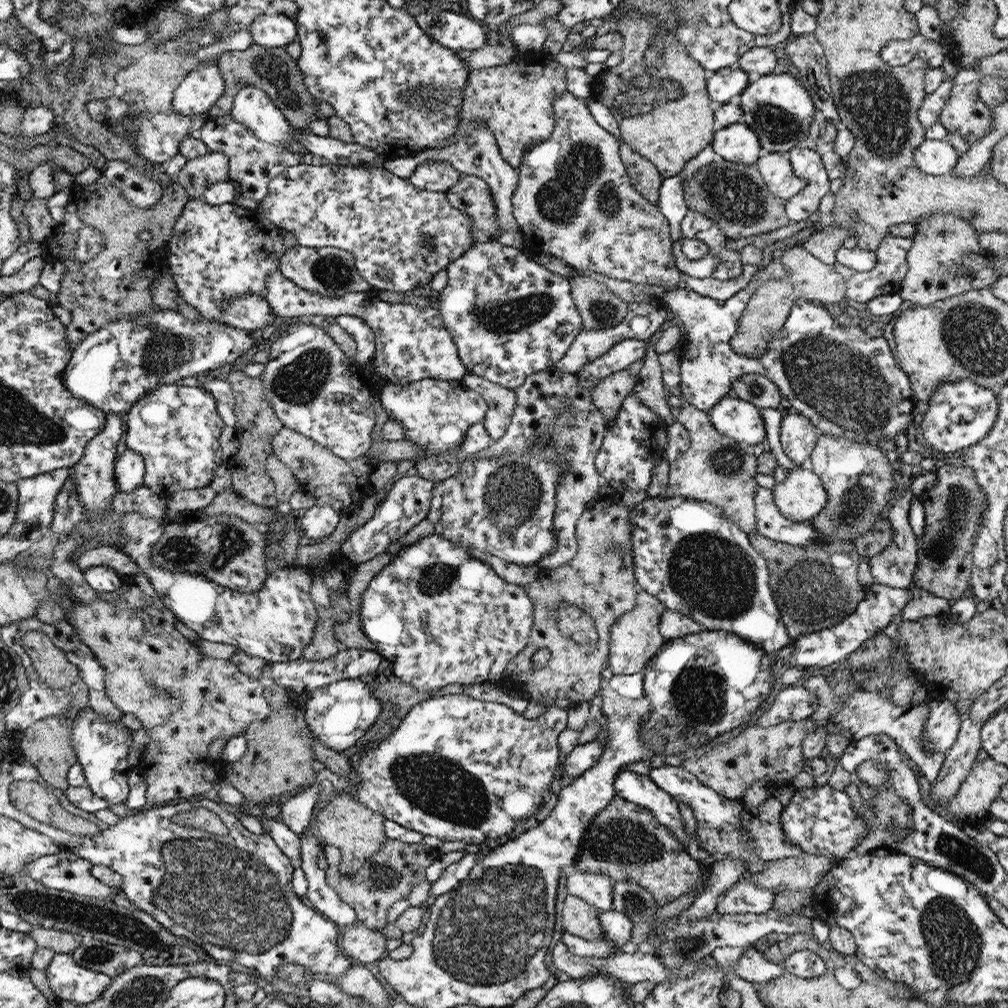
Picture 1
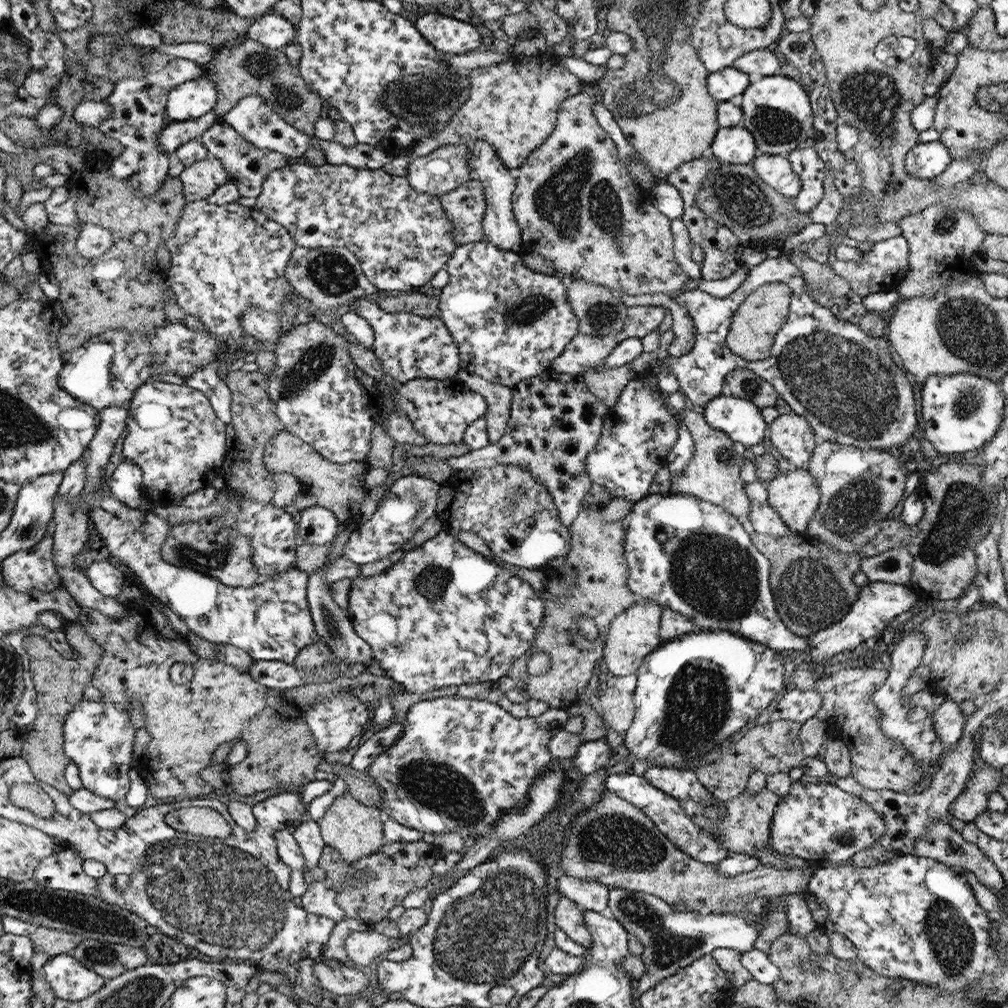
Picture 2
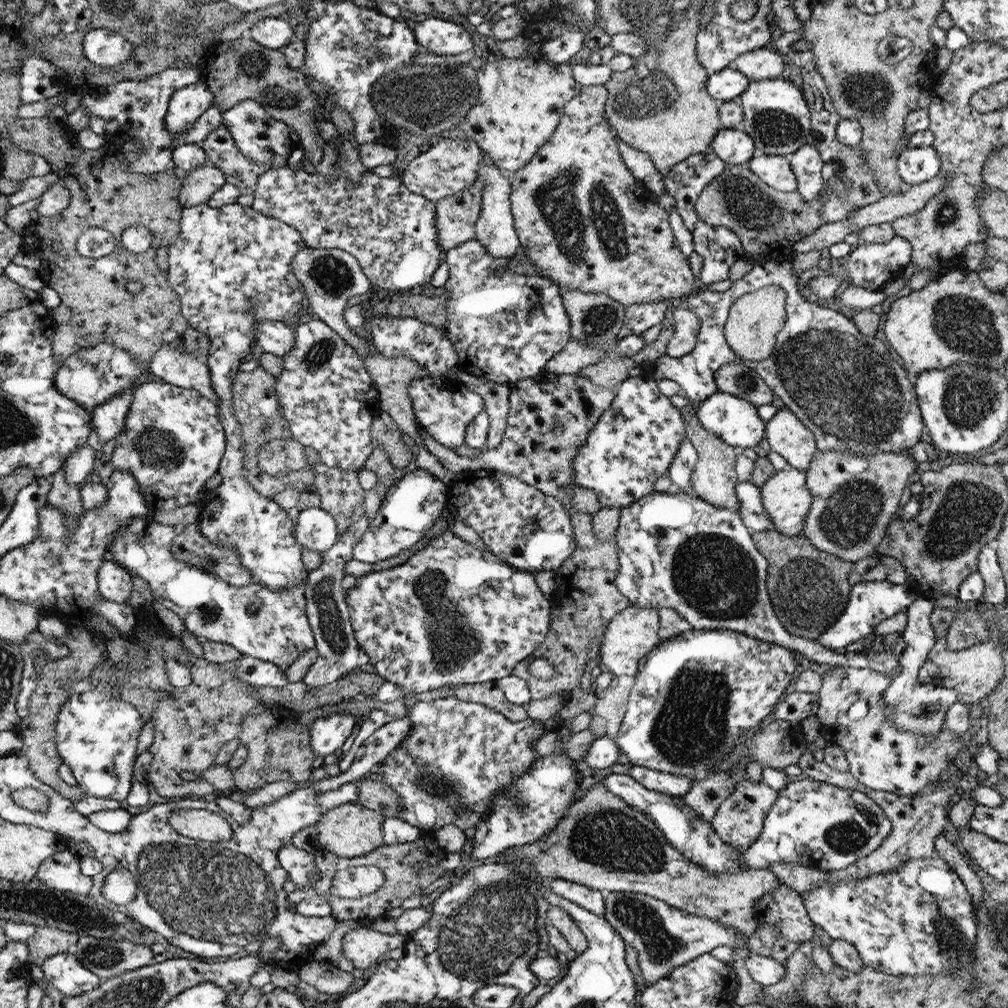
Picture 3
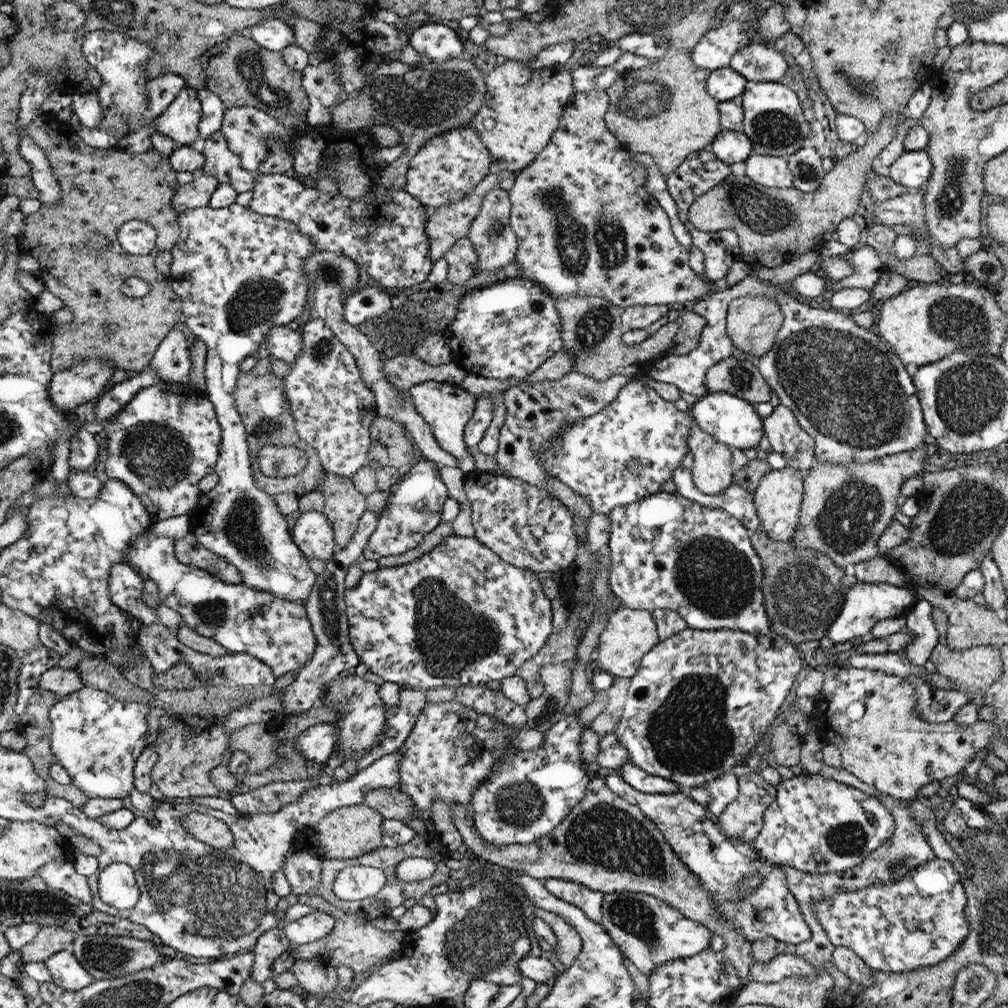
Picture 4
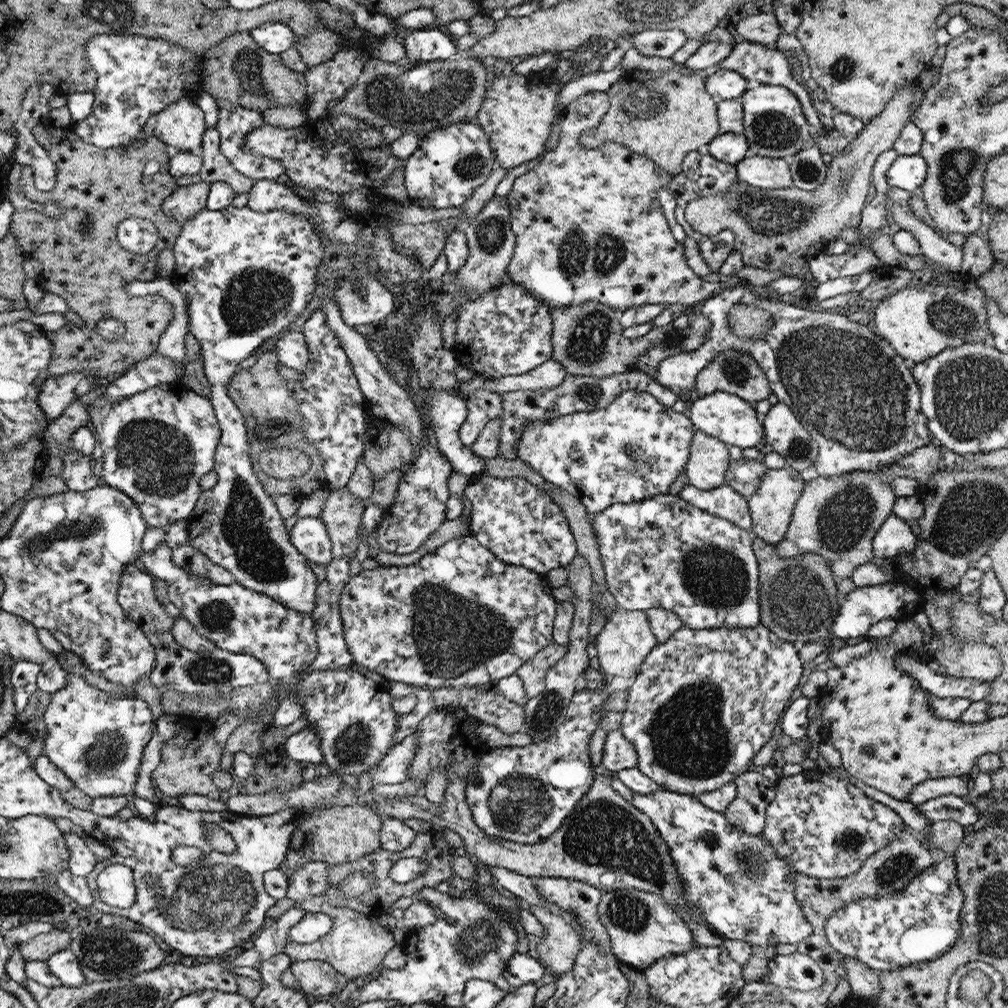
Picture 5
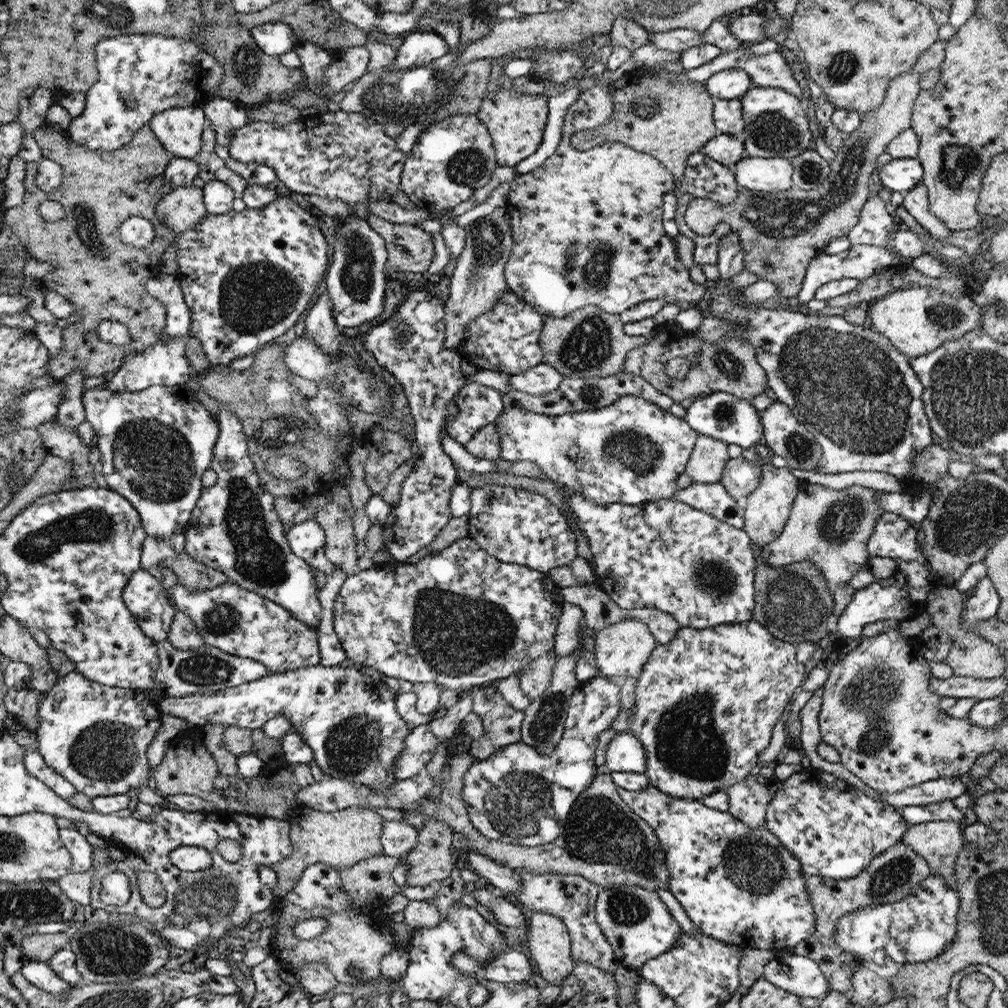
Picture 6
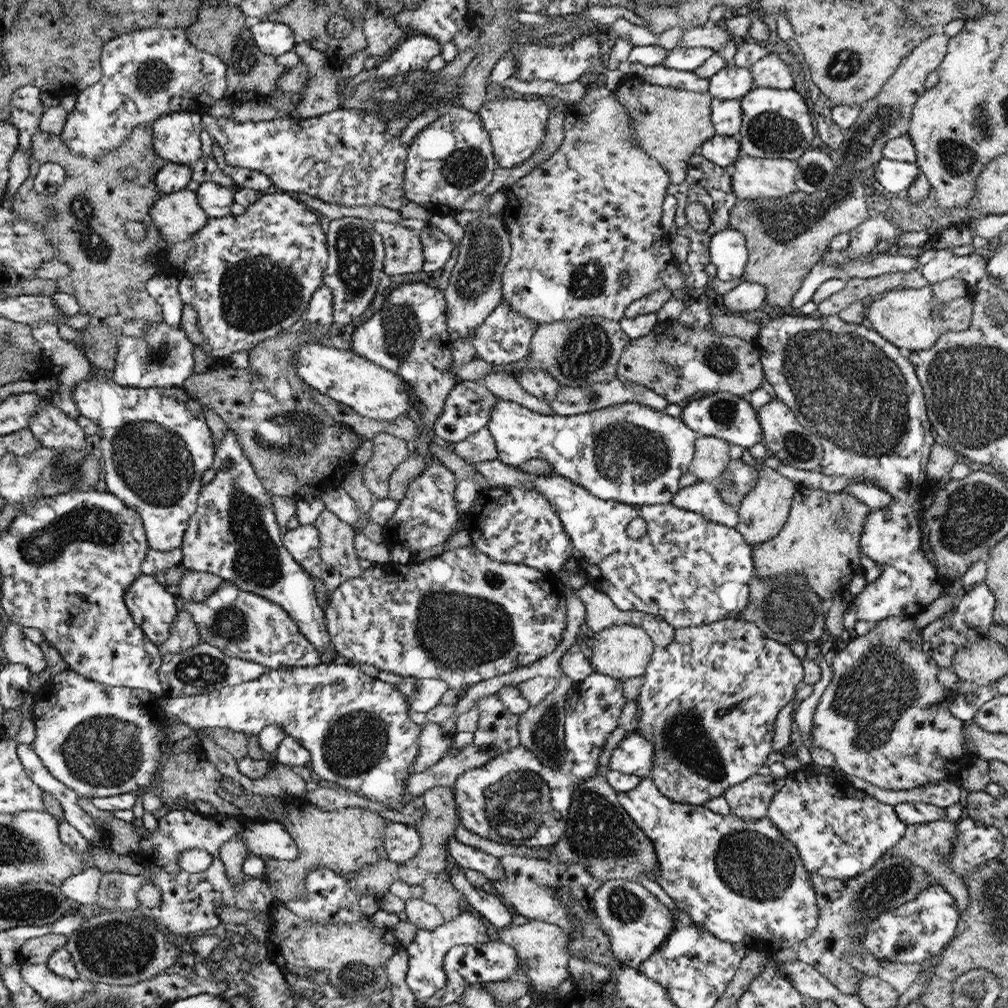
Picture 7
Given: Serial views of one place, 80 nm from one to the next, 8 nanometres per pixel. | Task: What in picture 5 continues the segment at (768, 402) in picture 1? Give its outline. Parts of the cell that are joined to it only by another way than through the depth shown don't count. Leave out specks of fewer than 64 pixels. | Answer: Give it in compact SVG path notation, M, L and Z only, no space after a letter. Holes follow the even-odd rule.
M728 350L728 352L720 353L720 356L716 356L716 360L712 360L712 364L708 364L700 372L694 388L700 396L710 395L717 391L728 392L729 394L738 395L739 398L750 404L766 400L771 394L768 380L756 360L750 356L750 353L736 352L736 350Z

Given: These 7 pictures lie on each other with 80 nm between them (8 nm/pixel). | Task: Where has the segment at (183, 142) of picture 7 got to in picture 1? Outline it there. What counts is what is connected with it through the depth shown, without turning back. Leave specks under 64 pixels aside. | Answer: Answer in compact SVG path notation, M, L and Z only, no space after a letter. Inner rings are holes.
M217 59L200 62L176 86L172 98L173 112L184 116L208 112L222 96L225 84Z

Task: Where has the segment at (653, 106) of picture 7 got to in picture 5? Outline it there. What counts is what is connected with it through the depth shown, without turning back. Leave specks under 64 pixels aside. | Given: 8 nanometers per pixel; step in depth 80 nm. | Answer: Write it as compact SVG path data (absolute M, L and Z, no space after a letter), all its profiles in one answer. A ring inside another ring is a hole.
M684 65L680 67L680 70L674 69L674 71L666 71L665 74L661 72L652 71L646 74L640 71L626 72L620 77L612 86L607 90L607 94L610 96L611 108L607 112L606 116L600 120L600 124L592 130L584 132L579 139L580 145L586 149L594 149L600 147L600 145L608 142L620 143L635 151L638 154L643 154L654 162L657 162L665 171L670 172L673 176L680 174L683 170L683 161L686 159L688 153L692 151L698 151L700 146L708 144L718 137L718 121L716 120L716 102L712 100L712 95L708 94L706 89L706 78L700 74L689 74L684 71Z

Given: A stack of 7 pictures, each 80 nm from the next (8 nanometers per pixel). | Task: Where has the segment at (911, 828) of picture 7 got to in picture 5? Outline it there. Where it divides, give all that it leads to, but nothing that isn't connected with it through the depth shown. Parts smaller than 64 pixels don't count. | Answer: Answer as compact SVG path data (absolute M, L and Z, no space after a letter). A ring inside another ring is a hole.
M934 821L930 826L930 836L924 838L928 850L936 848L944 853L944 856L953 857L961 851L966 839L964 827L953 821Z

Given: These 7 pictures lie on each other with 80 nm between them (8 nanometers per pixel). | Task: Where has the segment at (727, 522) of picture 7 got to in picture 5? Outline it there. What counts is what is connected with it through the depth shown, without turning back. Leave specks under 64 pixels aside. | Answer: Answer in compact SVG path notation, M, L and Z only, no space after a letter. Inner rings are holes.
M689 482L684 484L677 496L692 503L692 506L700 507L700 510L710 511L711 514L728 519L736 526L747 530L751 528L748 494L736 491L729 485L704 490L694 487Z

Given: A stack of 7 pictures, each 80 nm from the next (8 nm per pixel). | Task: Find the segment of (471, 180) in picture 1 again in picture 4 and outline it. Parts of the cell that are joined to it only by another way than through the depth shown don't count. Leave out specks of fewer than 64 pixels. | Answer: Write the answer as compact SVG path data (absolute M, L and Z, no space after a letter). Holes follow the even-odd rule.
M490 173L466 198L434 208L425 224L432 260L441 259L459 238L467 236L470 223L478 216L486 193L498 188L500 183L500 175Z

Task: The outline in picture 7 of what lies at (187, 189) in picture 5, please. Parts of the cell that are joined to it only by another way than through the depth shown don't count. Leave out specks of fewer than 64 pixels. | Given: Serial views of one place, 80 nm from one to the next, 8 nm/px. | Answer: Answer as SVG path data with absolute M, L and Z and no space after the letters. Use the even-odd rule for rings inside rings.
M185 188L160 197L151 206L150 215L159 232L162 232L167 251L176 242L188 240L199 232L209 218L199 205L198 194Z

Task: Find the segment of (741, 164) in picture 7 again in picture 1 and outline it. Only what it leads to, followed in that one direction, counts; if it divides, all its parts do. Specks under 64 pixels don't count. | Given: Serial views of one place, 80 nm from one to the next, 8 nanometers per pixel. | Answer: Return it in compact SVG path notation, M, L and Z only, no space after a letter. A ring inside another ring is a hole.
M769 152L755 163L759 166L762 179L768 190L785 201L798 194L805 185L793 171L790 160L790 152Z

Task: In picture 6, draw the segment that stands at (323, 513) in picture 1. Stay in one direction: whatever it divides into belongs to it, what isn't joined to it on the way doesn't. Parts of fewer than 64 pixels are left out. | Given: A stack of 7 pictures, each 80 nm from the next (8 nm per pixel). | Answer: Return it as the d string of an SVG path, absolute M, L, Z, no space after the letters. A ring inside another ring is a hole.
M314 518L293 525L286 537L291 550L306 559L313 570L322 570L327 576L333 573L336 566L325 555L325 532Z

